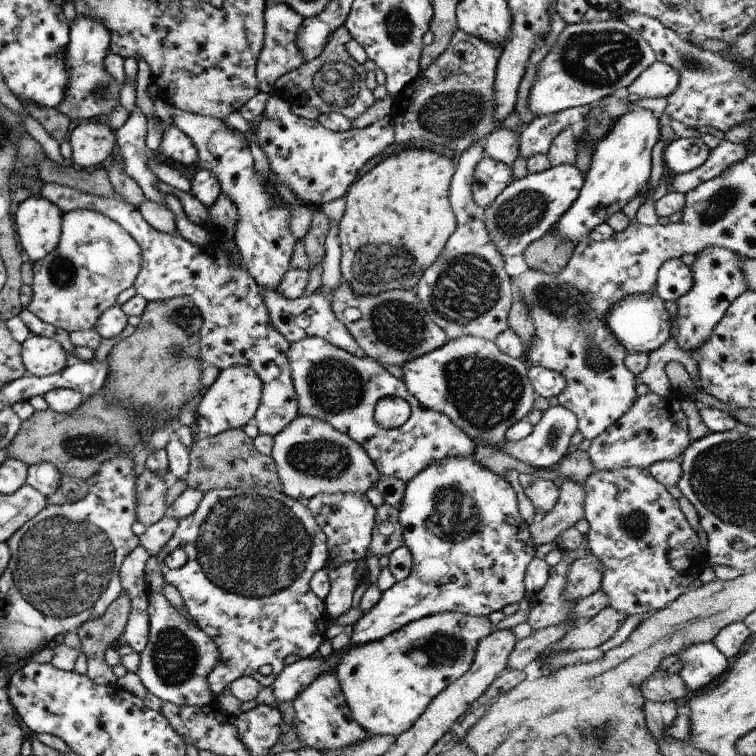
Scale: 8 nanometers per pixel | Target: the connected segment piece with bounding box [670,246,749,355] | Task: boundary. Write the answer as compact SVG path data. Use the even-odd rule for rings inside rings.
M708 246L702 254L695 256L696 260L692 264L694 286L690 288L688 294L676 300L678 312L676 312L676 318L670 321L670 335L676 342L679 342L682 350L686 350L690 355L710 338L716 324L722 320L730 304L740 294L749 290L746 278L742 274L742 260L738 254L726 248Z

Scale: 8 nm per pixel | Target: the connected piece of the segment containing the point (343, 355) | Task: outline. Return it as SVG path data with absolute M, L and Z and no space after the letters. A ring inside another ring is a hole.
M307 337L299 342L289 344L287 352L290 371L292 374L292 385L296 392L296 402L298 402L298 416L310 416L318 418L322 422L330 424L335 430L346 434L366 450L374 466L380 475L386 478L398 478L408 484L414 476L426 470L430 464L438 464L444 458L468 458L473 456L477 443L470 439L466 432L463 432L446 417L436 410L431 410L422 406L410 392L406 389L404 382L395 378L384 366L365 356L355 356L346 350L341 350L326 342L321 337ZM388 396L399 397L406 400L411 407L411 416L398 428L384 430L376 424L374 420L374 408L378 400Z

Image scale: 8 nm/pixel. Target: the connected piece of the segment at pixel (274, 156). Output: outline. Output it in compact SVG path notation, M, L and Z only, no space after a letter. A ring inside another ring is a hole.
M270 95L262 120L256 128L256 136L258 138L258 146L265 154L273 175L276 175L276 181L289 188L298 199L302 201L302 205L308 204L321 207L328 202L345 197L350 186L356 182L358 174L364 170L366 163L382 154L388 146L394 143L394 126L389 116L378 122L374 122L371 126L364 129L352 128L347 132L333 132L324 128L320 122L307 121L292 113L291 105L275 95Z

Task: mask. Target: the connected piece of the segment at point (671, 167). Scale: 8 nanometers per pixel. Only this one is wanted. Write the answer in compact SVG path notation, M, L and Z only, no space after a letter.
M678 138L666 146L663 162L671 174L688 173L702 166L710 152L701 138Z

